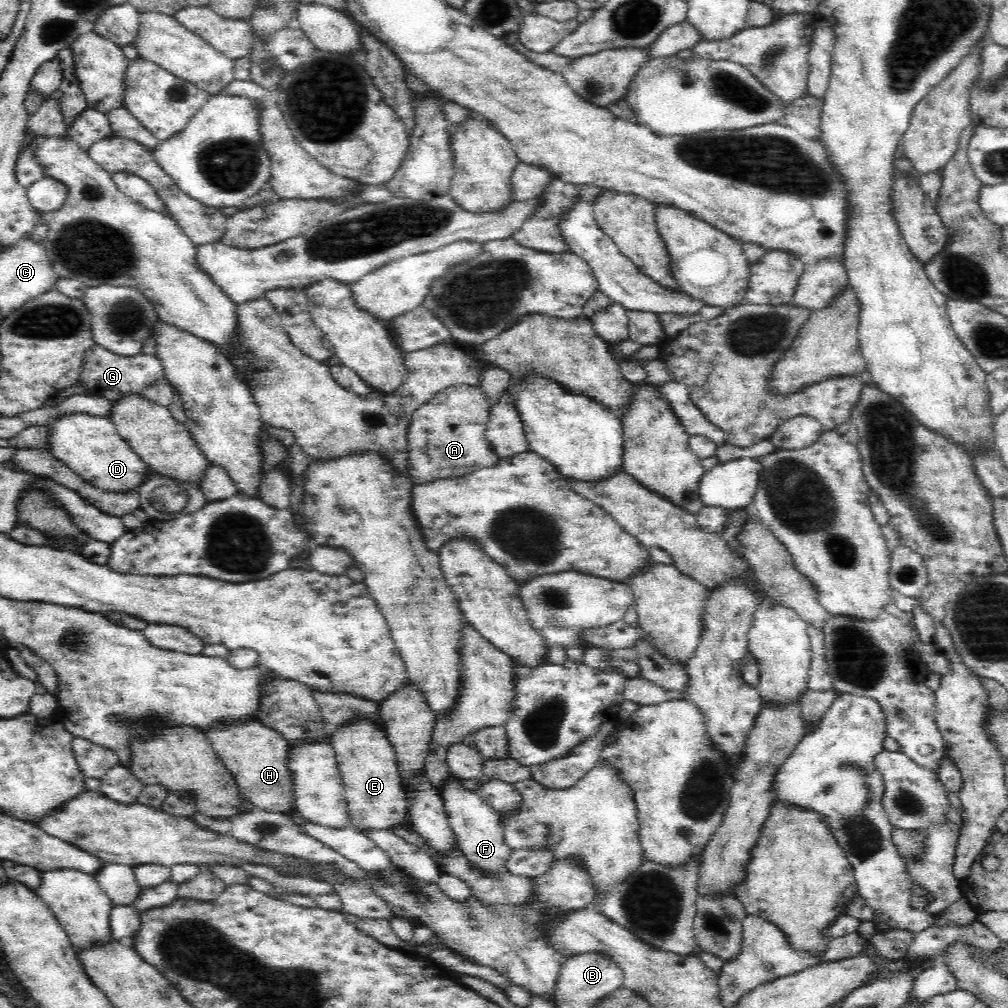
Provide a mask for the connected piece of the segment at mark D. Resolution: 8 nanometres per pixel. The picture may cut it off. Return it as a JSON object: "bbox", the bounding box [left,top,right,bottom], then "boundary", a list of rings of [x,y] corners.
{"bbox":[50,415,152,495],"boundary":[[[76,415],[50,426],[50,429],[54,432],[54,448],[50,452],[84,482],[104,494],[139,495],[142,486],[152,477],[151,468],[118,433],[116,423],[108,418]]]}

